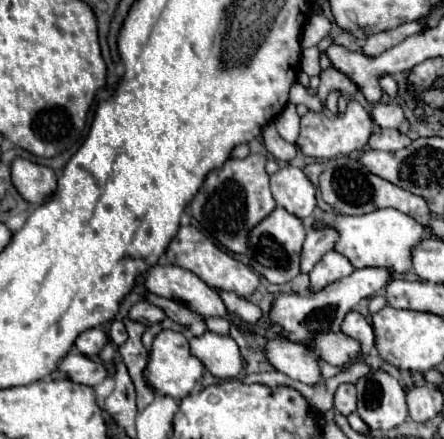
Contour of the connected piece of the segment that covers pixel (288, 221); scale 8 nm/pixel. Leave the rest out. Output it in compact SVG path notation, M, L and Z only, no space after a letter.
M275 207L253 231L249 231L249 243L247 243L247 257L251 263L251 269L257 275L263 275L269 283L287 283L293 277L299 275L299 257L301 257L301 245L305 241L305 227L301 219L287 213L283 207Z

